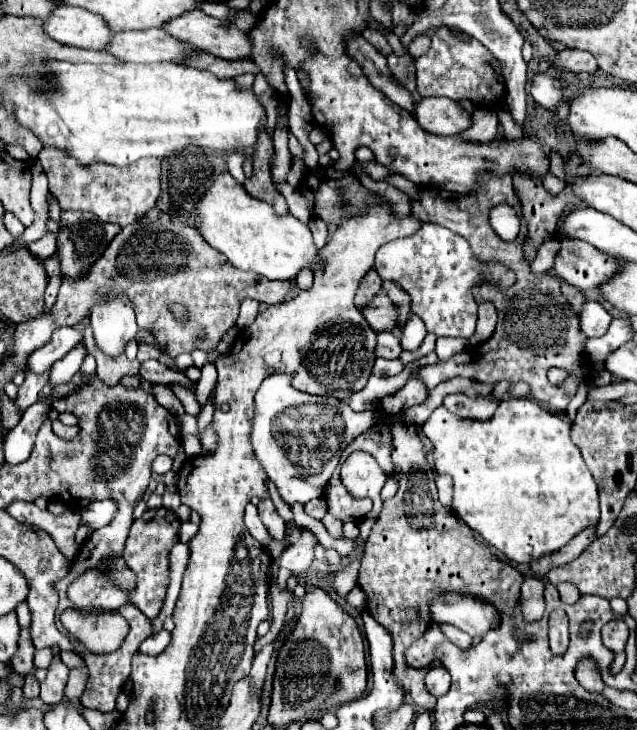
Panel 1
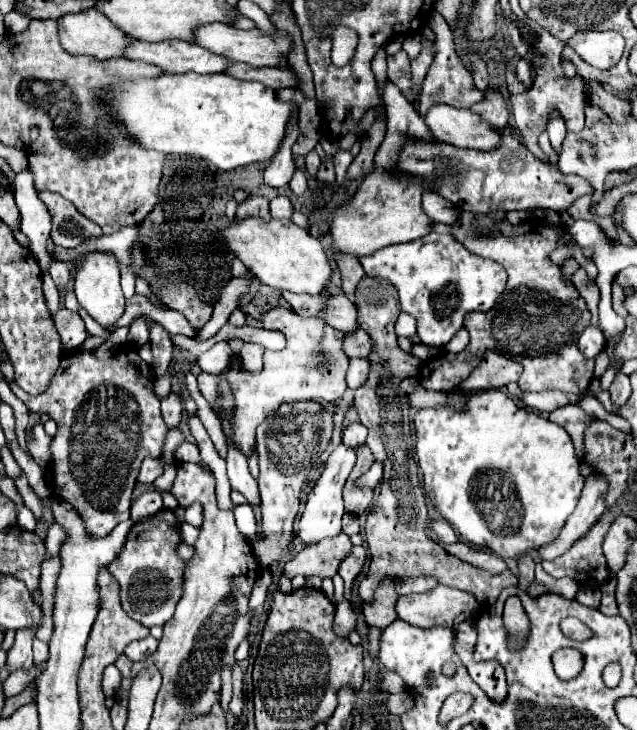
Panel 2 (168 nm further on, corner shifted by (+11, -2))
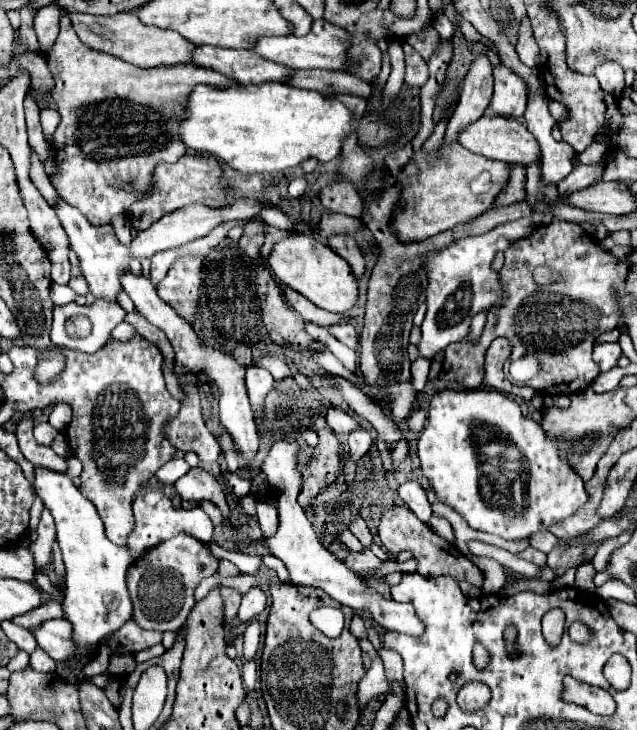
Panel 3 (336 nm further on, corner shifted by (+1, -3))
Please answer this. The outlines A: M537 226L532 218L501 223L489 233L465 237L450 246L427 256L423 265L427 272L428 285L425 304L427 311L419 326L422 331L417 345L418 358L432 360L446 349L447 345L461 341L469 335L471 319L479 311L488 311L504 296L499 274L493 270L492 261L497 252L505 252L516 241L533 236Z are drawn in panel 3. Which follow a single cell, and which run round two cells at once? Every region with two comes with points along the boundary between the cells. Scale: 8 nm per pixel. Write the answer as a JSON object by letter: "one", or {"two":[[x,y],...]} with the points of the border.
{"A":"one"}

